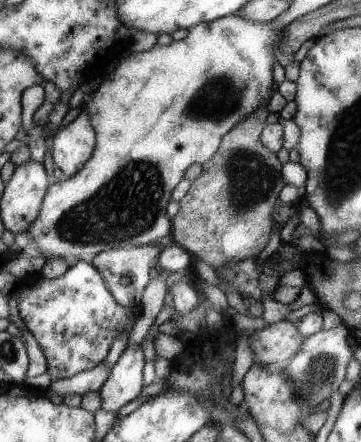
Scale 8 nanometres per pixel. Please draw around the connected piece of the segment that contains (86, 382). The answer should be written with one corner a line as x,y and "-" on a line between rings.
105,361
100,362
96,367
81,371
72,377
53,380
47,393
51,390
58,394
84,394
89,391
98,391
110,377
111,369
112,366
110,367

